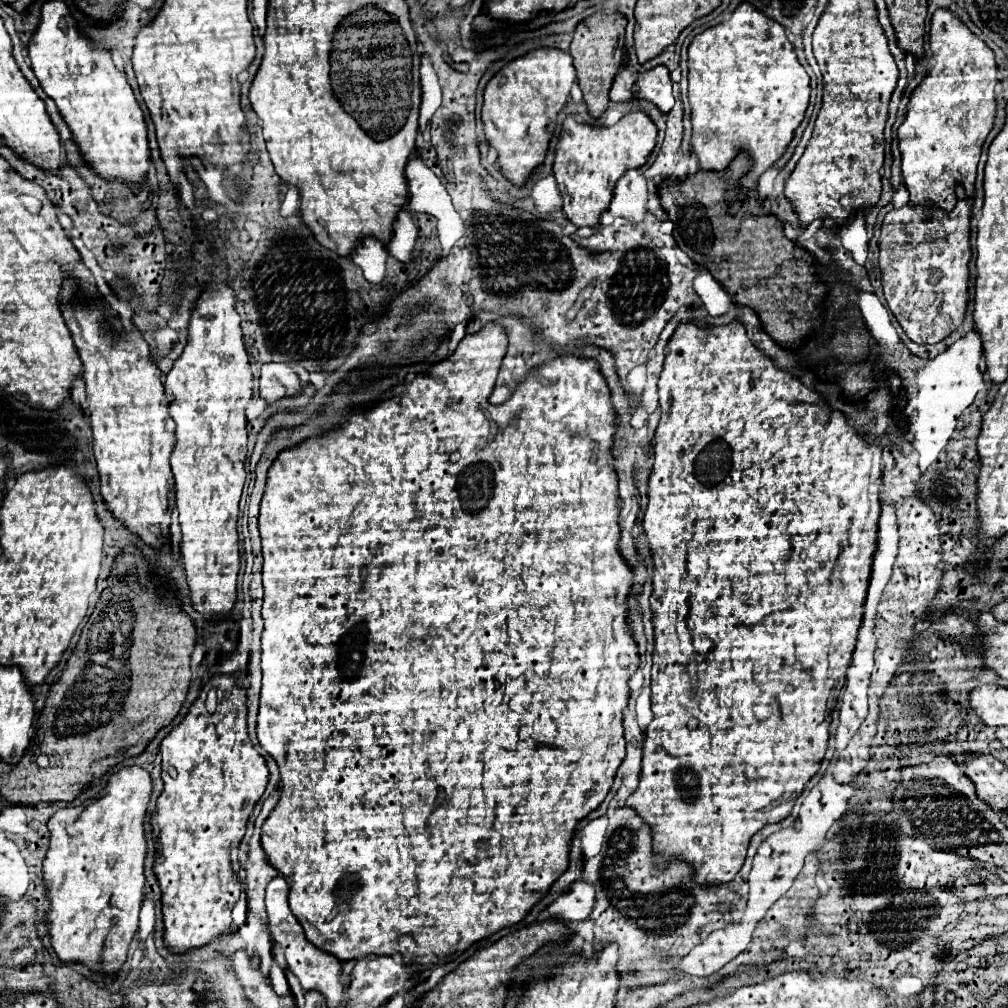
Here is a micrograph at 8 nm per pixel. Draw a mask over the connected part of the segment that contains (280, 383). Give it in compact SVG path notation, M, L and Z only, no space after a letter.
M264 364L260 374L260 398L268 404L278 402L286 396L300 394L302 382L288 364Z

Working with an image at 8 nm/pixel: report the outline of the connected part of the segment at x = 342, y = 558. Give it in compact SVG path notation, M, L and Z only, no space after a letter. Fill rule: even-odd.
M486 324L486 326L484 326L484 328L482 328L482 330L480 330L480 332L478 332L478 334L474 334L474 336L466 336L466 338L464 338L464 342L460 342L460 344L458 344L458 348L456 348L456 352L454 352L454 354L452 354L452 356L450 356L450 358L446 358L446 360L442 360L442 362L438 362L438 364L434 364L434 366L430 366L430 370L428 370L428 372L426 372L426 374L418 374L418 376L416 376L416 378L414 378L414 380L412 380L412 382L406 382L406 384L402 384L402 386L394 386L394 388L404 388L404 390L402 390L402 392L400 392L400 394L396 394L396 396L394 396L394 398L390 398L390 400L384 400L384 402L380 402L380 404L378 404L378 406L376 406L376 408L372 408L372 410L362 410L362 412L360 412L360 410L356 410L356 412L352 412L352 414L350 414L350 418L348 418L348 422L346 422L346 424L344 424L344 426L342 426L342 428L338 428L338 430L332 430L332 432L328 432L328 434L324 434L324 436L316 436L316 438L310 438L310 440L306 440L306 442L302 442L302 444L300 444L300 446L296 446L296 448L290 448L290 450L284 450L284 452L280 452L280 456L278 456L278 458L276 458L276 460L274 460L274 464L272 464L272 466L270 466L270 470L268 470L268 482L266 482L266 492L264 492L264 496L262 496L262 502L260 502L260 518L258 518L258 526L260 526L260 538L262 538L262 556L264 556L264 568L262 568L262 582L264 582L264 604L262 604L262 618L264 618L264 632L262 632L262 672L264 672L264 680L262 680L262 696L260 696L260 712L258 712L258 726L256 726L256 732L258 732L258 742L260 742L260 746L262 746L262 748L264 748L264 750L266 750L266 752L268 752L268 754L270 754L270 756L272 756L272 758L274 758L274 760L276 760L276 764L278 764L278 768L280 768L280 778L282 778L282 794L280 794L280 800L278 800L278 804L276 804L276 808L274 808L274 810L272 810L272 812L270 812L270 816L268 816L268 818L266 818L266 822L264 822L264 824L262 824L262 836L260 836L260 844L262 844L262 850L264 850L264 854L266 854L266 858L268 858L268 862L270 862L270 864L272 864L272 866L274 866L274 868L276 868L276 870L278 870L278 872L280 872L280 874L282 874L282 876L284 876L284 880L286 880L286 882L288 882L288 886L290 886L290 894L288 894L288 902L290 902L290 910L292 910L292 914L294 914L294 916L296 916L296 918L298 918L298 922L300 922L300 924L302 924L302 928L304 928L304 932L306 932L306 938L308 938L308 940L310 940L310 942L312 942L312 944L316 944L316 946L318 946L318 948L320 948L320 950L324 950L324 952L328 952L328 954L332 954L332 956L336 956L336 958L338 958L338 960L340 960L340 962L346 962L346 960L352 960L352 958L360 958L360 956L366 956L366 954L382 954L382 956L392 956L392 954L402 954L402 956L404 956L404 958L402 958L402 960L404 960L404 964L414 964L414 966L416 966L416 968L430 968L430 966L440 966L440 964L442 964L442 960L444 960L444 958L446 958L446 956L450 956L450 954L452 954L452 952L456 952L456 954L462 954L462 952L466 952L466 950L468 950L468 948L470 948L470 946L474 946L474 944L478 944L478 942L480 942L480 940L484 940L484 938L488 938L488 936L490 936L490 934L496 934L496 932L498 932L498 930L502 930L502 928L506 928L506 926L514 926L514 924L518 924L518 922L522 922L522 920L524 920L524 918L526 918L526 914L528 914L528 912L530 912L530 910L532 910L532 908L534 908L534 906L536 906L536 904L538 904L538 902L540 902L540 900L542 900L542 898L544 898L544 896L546 896L546 894L548 894L548 890L550 890L550 886L552 886L552 884L554 884L554 882L556 882L556 880L558 880L558 878L560 878L560 874L564 874L564 872L566 872L566 868L568 868L568 854L570 854L570 842L572 842L572 838L574 838L574 830L576 830L576 826L578 826L578 822L580 822L580 820L584 820L584 818L586 818L586 816L588 816L588 814L590 814L590 812L592 812L592 810L596 810L596 808L598 808L598 806L600 806L600 804L602 804L602 802L604 802L604 798L606 798L606 794L608 794L608 792L610 792L610 788L612 788L612 782L614 782L614 776L616 776L616 770L618 770L618 766L620 766L620 764L622 764L622 760L624 760L624 756L626 756L626 742L624 742L624 728L622 728L622 710L624 710L624 708L626 708L626 704L628 704L628 692L630 692L630 688L628 688L628 678L630 678L630 676L632 676L632 674L634 674L634 672L636 672L636 670L638 670L638 664L640 664L640 658L638 658L638 648L636 648L636 642L634 642L634 640L632 640L632 636L630 636L630 630L628 630L628 628L626 628L626 626L628 626L628 624L626 624L626 608L628 608L628 606L626 606L626 598L628 598L628 592L630 592L630 582L632 582L632 576L634 576L634 574L632 574L632 570L630 570L630 566L628 566L628 564L626 564L626 562L624 562L624 558L622 558L622 556L620 556L620 552L618 552L618 540L620 540L620 528L618 528L618 512L620 512L620 508L618 508L618 478L616 478L616 472L614 472L614 460L612 460L612 454L610 454L610 446L612 446L612 442L614 442L614 432L616 432L616 426L614 426L614 420L616 420L616 416L614 416L614 408L612 408L612 400L610 400L610 390L608 390L608 386L606 386L606 380L604 380L604 378L602 378L602 374L600 374L600 372L598 372L598 364L596 364L596 362L594 362L594 360L582 360L582 358L576 358L576 356L564 356L564 358L556 358L556 360L550 360L550 362L546 362L546 364L542 364L542 366L538 366L538 368L534 368L534 370L532 370L532 372L530 372L530 376L528 376L528 378L526 378L526 380L524 380L524 382L522 382L522 384L520 384L520 386L518 386L518 388L516 388L516 392L514 392L514 396L512 396L512 398L510 398L510 400L508 400L508 402L506 402L506 404L502 404L502 406L492 406L492 404L488 404L488 396L490 396L490 394L492 394L492 388L494 388L494 382L496 382L496 372L498 372L498 368L500 368L500 362L502 362L502 356L504 356L504 352L506 352L506 348L502 348L502 350L500 350L500 346L506 346L506 342L508 342L508 336L506 336L506 332L504 332L504 330L502 330L502 328L500 328L500 326L498 326L498 324ZM516 414L520 414L520 418L518 418L518 420L516 420L516 418L514 418L514 416L516 416Z

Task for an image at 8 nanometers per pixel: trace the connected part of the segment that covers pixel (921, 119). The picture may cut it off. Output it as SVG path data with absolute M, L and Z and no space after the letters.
M936 10L930 28L930 48L936 64L922 80L922 84L912 92L908 102L908 114L904 124L898 130L900 152L902 152L902 176L910 192L910 204L932 204L944 212L950 212L958 198L956 186L964 186L966 194L974 196L976 166L980 160L980 150L994 126L996 118L996 62L994 52L972 34L950 10Z

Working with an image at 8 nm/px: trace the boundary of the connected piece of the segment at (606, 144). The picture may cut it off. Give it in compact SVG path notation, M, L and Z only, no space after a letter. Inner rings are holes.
M644 112L626 114L618 124L608 128L592 128L588 124L578 124L574 116L568 116L556 146L554 158L554 178L562 194L562 212L576 228L596 228L600 216L608 210L612 192L620 176L632 168L646 164L648 156L656 146L656 126ZM568 162L576 164L576 174L568 176Z

